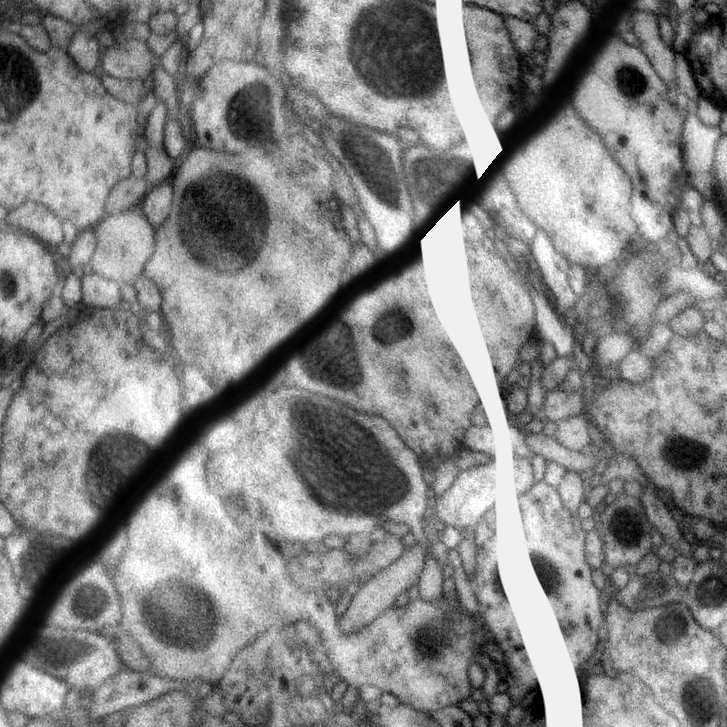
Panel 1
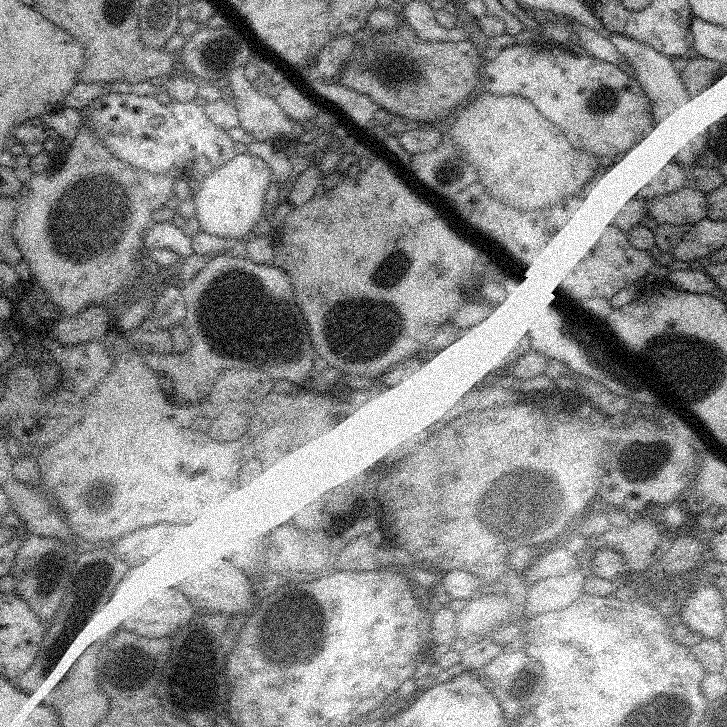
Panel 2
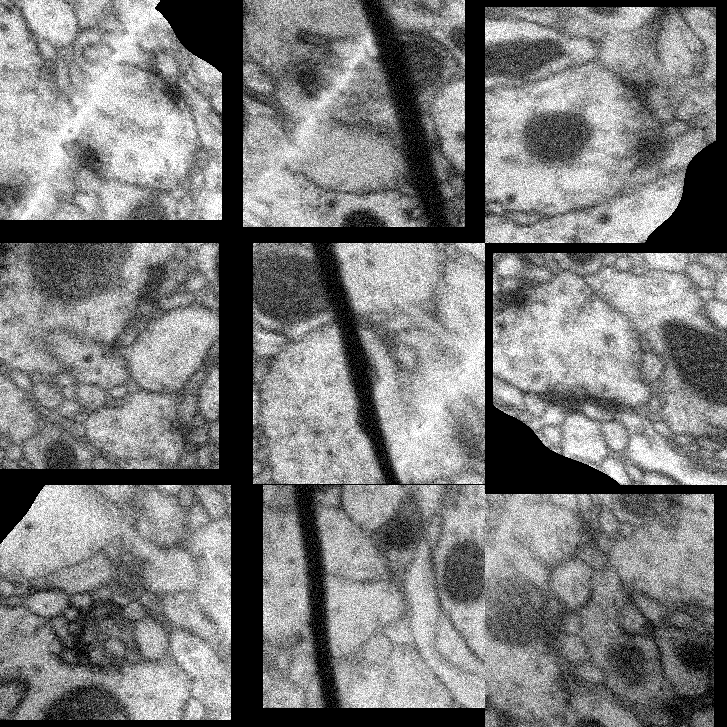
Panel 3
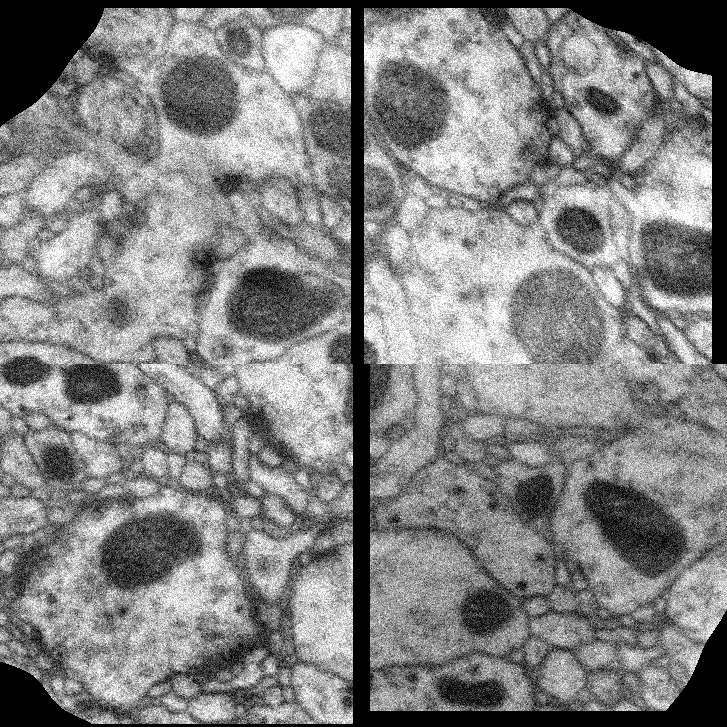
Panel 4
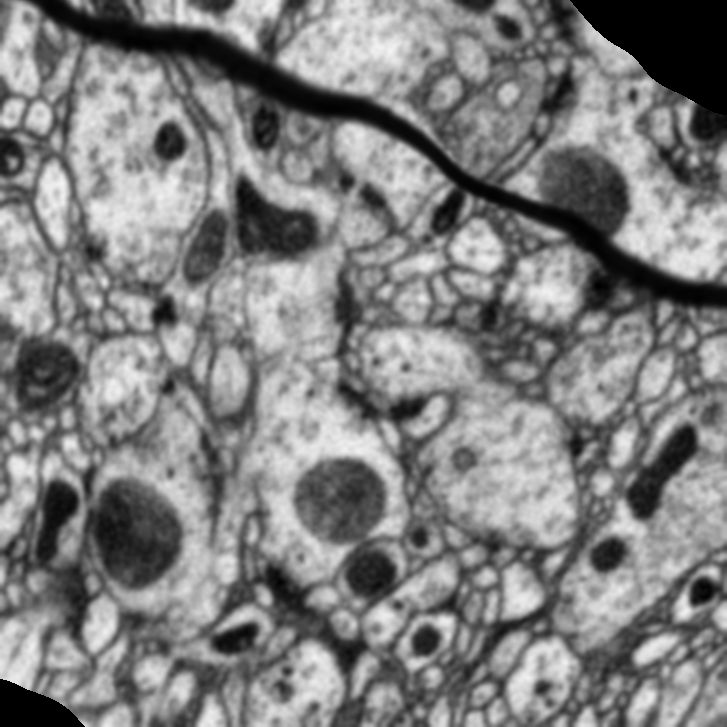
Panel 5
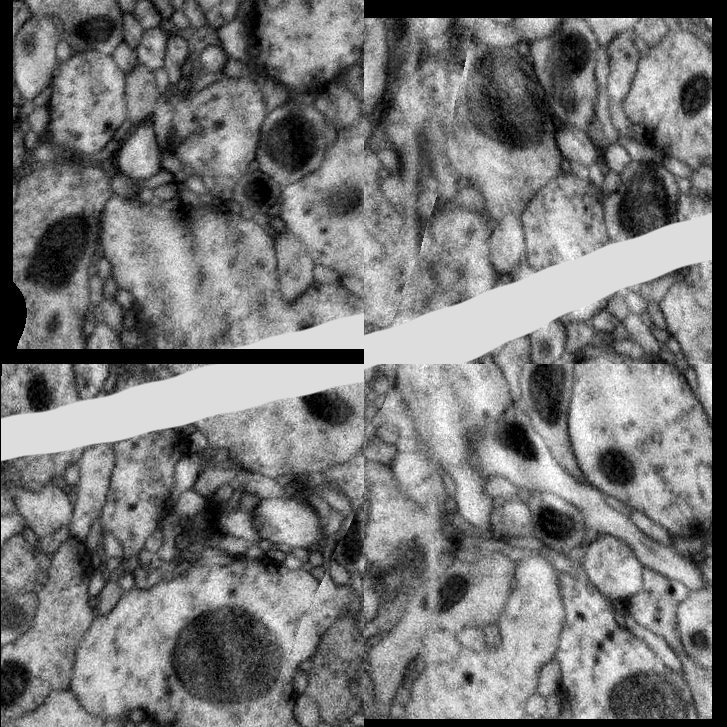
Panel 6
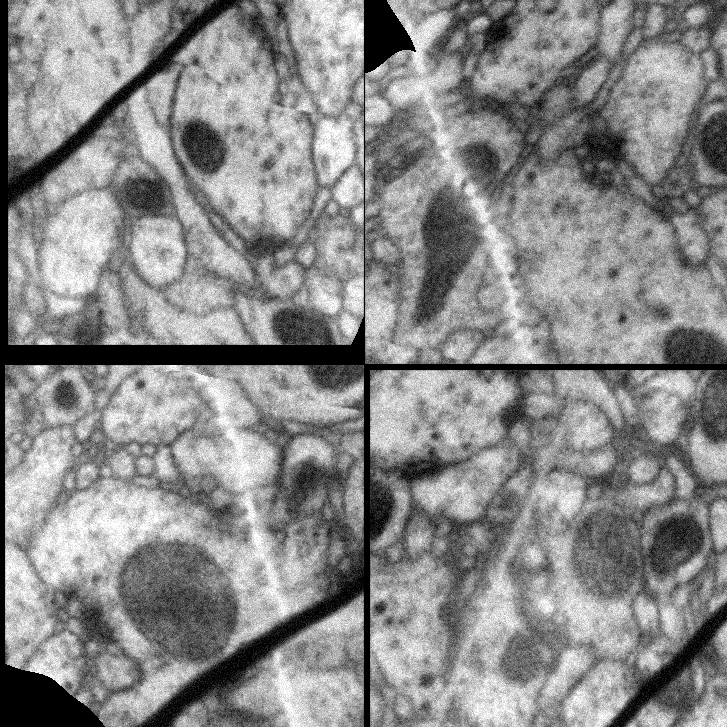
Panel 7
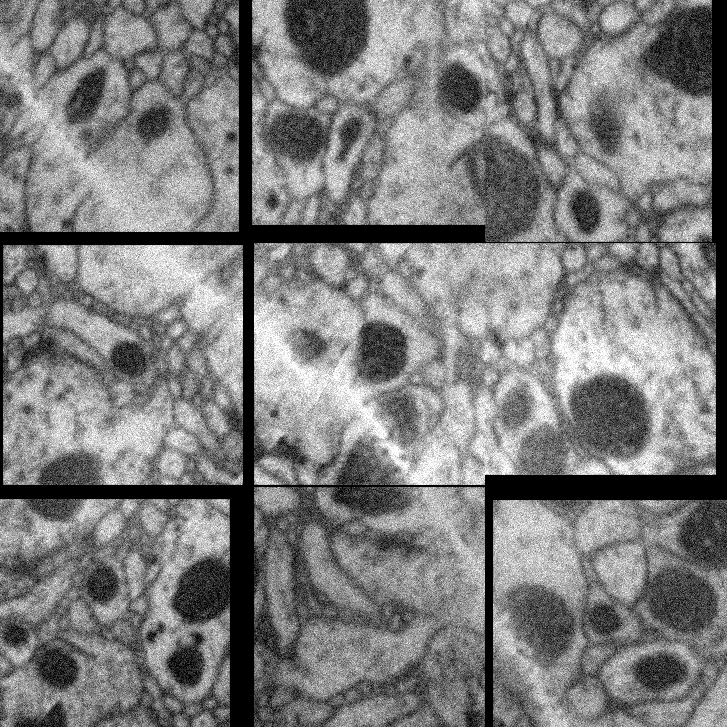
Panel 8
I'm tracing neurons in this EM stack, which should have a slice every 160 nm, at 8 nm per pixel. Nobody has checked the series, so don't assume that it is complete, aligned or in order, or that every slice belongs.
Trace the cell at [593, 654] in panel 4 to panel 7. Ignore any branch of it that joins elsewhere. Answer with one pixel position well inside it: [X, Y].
[616, 19]

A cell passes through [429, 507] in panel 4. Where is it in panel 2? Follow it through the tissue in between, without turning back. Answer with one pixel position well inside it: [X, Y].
[591, 261]

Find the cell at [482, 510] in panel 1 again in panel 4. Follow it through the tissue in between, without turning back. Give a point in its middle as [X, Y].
[179, 434]

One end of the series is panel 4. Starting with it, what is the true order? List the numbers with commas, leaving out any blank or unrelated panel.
4, 8, 1, 2, 3, 7, 6, 5

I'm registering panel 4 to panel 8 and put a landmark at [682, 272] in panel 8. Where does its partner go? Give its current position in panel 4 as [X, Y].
[565, 117]

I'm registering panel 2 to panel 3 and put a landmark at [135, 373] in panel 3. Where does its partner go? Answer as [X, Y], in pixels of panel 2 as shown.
[224, 154]

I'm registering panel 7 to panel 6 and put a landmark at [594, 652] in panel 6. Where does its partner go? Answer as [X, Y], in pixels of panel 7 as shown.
[112, 318]

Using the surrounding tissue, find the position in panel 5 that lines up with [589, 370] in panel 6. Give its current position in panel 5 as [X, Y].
[160, 255]

